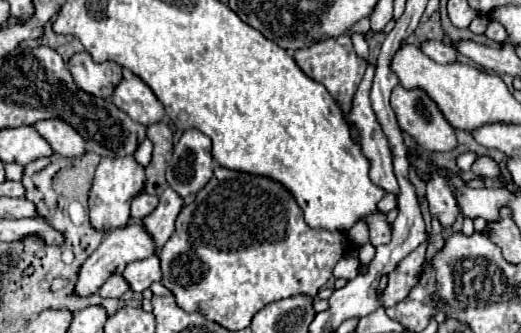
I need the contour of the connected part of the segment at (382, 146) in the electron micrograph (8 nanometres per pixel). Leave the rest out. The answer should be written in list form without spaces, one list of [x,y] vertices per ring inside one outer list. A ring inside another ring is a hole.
[[[368,64],[367,71],[363,76],[363,81],[353,97],[353,107],[349,113],[345,113],[345,119],[357,127],[359,135],[361,135],[361,153],[369,159],[371,167],[369,167],[369,179],[381,187],[385,193],[393,193],[395,197],[399,197],[399,185],[397,185],[397,179],[395,179],[395,173],[393,173],[393,159],[391,159],[391,149],[389,149],[389,141],[375,117],[375,113],[371,111],[371,99],[369,99],[369,91],[371,91],[371,79],[373,79],[373,71],[375,67]]]

